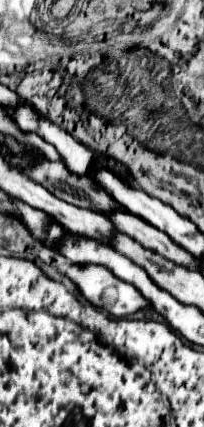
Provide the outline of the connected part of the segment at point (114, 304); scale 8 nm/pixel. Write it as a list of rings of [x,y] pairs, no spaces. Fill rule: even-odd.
[[[73,264],[67,268],[65,276],[77,286],[81,296],[97,308],[103,308],[115,318],[125,318],[145,306],[145,298],[137,294],[135,286],[113,278],[109,270],[95,264]]]

